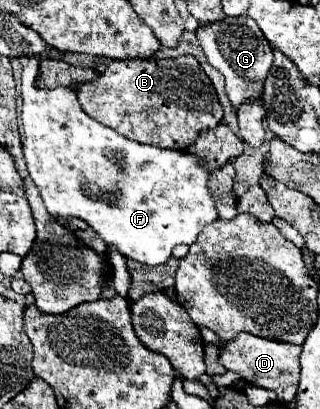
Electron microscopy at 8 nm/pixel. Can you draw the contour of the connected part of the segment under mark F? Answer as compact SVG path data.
M27 58L21 75L21 124L25 130L23 154L27 170L39 188L49 214L55 218L81 218L107 242L107 246L147 266L167 262L171 258L173 246L177 244L191 246L203 226L217 218L213 198L207 190L207 178L211 170L203 168L193 154L145 146L127 140L115 130L99 124L83 112L77 94L73 94L71 88L36 88L34 81L38 69L39 60Z

